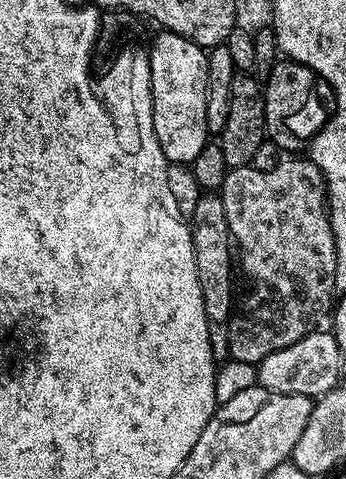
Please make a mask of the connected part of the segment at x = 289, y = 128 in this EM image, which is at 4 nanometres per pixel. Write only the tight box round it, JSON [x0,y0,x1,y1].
[263,58,330,154]

